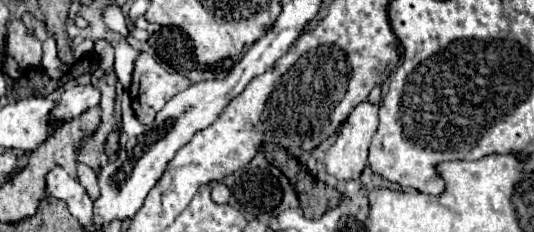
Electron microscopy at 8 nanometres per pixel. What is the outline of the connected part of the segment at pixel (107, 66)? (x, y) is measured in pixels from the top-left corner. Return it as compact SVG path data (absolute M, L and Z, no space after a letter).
M106 38L96 40L94 52L96 52L98 58L100 58L100 68L102 68L104 72L112 72L112 64L114 64L114 46L112 46L112 42L106 40Z

